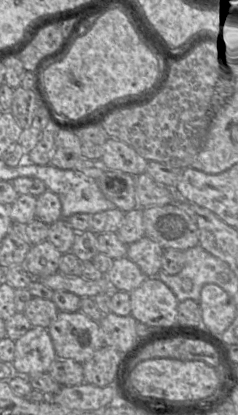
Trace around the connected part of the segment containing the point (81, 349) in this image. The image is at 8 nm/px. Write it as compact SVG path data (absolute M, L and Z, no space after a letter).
M81 311L59 312L47 330L58 358L84 363L104 345L99 321L92 320Z

